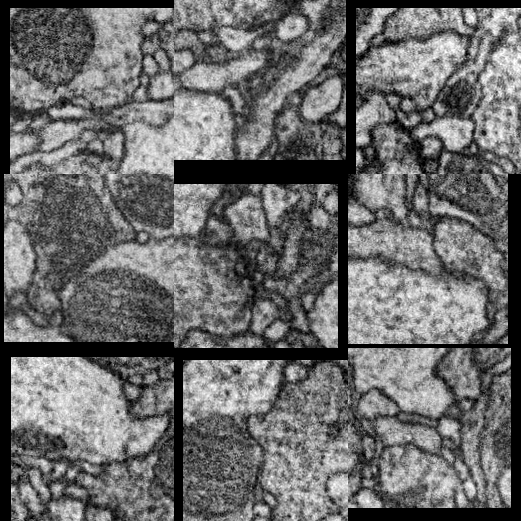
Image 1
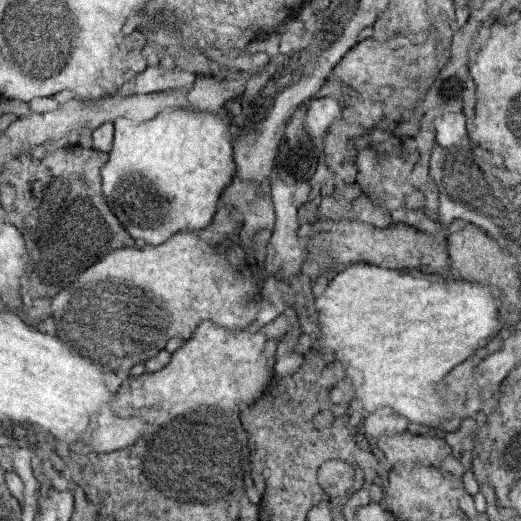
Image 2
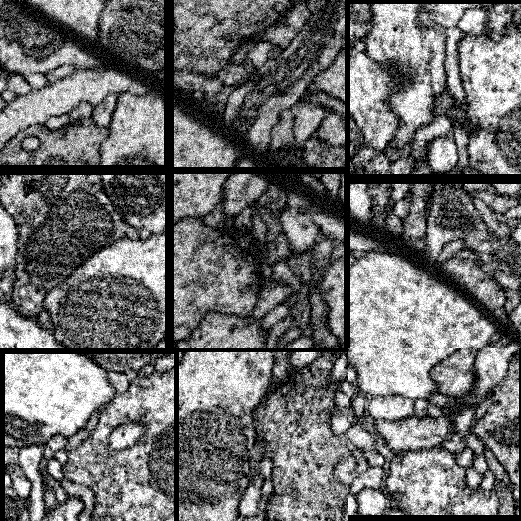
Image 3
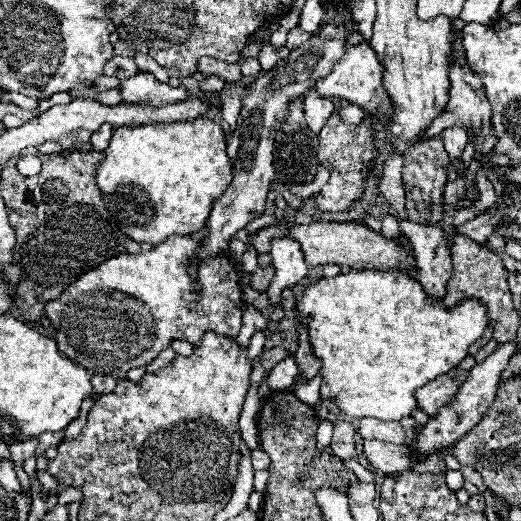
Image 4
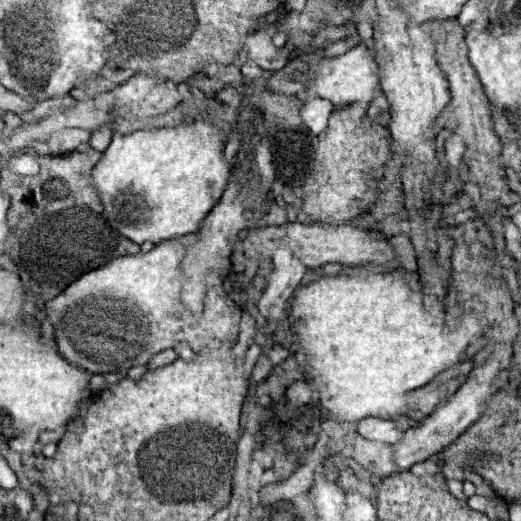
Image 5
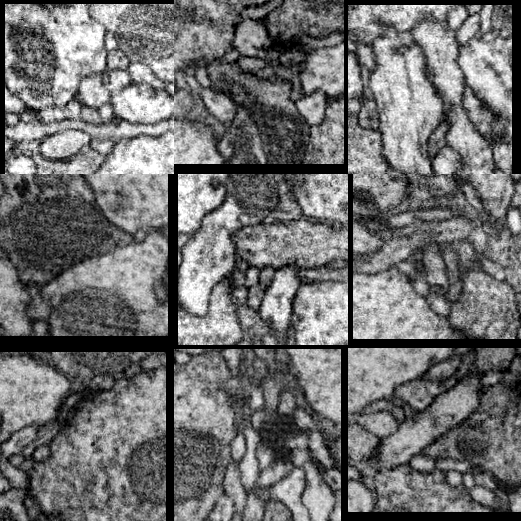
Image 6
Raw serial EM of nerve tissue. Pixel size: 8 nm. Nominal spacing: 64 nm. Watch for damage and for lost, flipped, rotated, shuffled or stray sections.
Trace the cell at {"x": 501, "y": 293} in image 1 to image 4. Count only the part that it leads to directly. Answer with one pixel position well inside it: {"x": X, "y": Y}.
{"x": 478, "y": 273}

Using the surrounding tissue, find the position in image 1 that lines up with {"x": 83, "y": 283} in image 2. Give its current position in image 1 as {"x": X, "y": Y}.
{"x": 86, "y": 278}

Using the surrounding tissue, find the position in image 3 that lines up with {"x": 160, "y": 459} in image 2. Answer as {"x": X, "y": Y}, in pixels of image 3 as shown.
{"x": 169, "y": 459}

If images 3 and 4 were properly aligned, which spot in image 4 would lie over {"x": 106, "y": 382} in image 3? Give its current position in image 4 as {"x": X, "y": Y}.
{"x": 96, "y": 383}

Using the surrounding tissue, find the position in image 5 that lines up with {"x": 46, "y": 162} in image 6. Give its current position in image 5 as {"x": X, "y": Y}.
{"x": 42, "y": 159}

